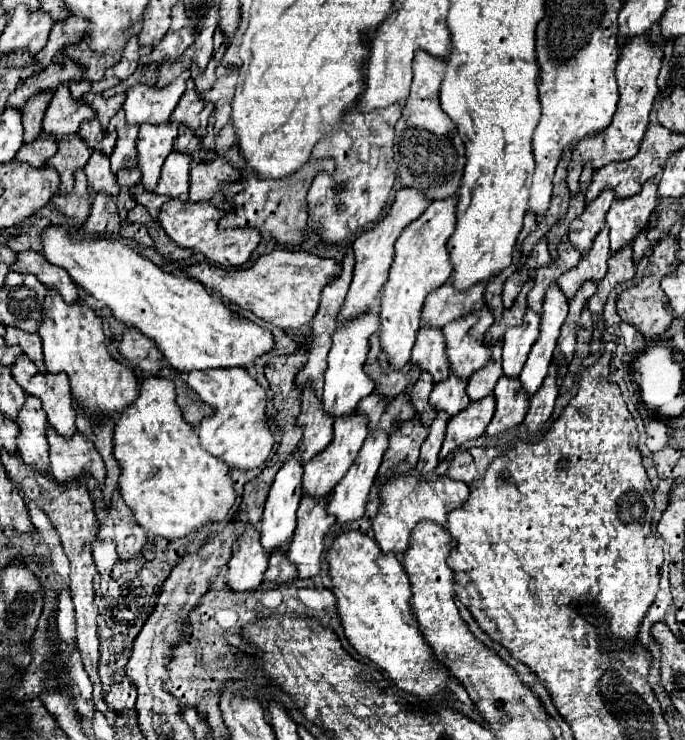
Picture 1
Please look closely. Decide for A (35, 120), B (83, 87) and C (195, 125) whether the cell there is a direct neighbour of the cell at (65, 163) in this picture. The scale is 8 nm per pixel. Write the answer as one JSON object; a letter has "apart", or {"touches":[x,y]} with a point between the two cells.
{"A":"apart","B":"apart","C":"apart"}

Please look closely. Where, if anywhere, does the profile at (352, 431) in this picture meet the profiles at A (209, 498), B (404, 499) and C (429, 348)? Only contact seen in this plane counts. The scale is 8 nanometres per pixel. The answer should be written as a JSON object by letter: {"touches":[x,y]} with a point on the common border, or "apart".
{"A":"apart","B":"apart","C":"apart"}

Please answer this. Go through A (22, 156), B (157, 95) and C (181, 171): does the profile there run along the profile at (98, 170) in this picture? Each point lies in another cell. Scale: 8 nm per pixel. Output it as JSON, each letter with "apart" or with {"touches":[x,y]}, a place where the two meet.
{"A":"apart","B":"apart","C":"apart"}

